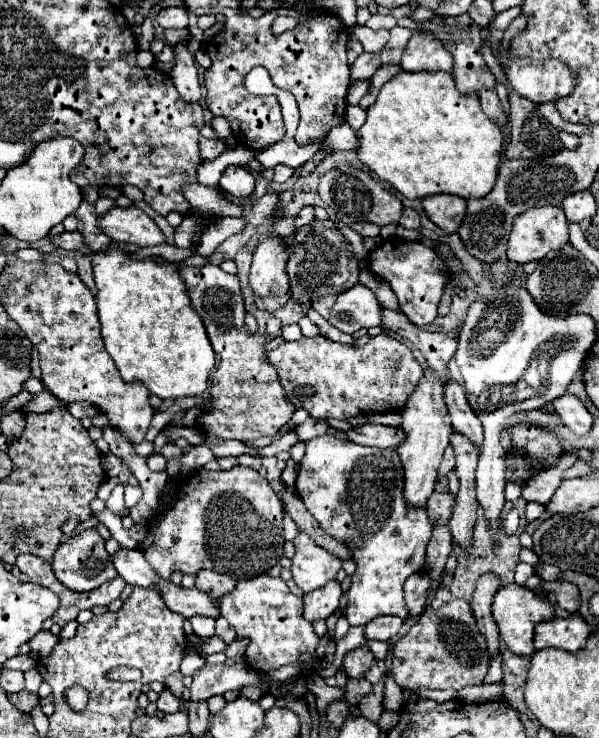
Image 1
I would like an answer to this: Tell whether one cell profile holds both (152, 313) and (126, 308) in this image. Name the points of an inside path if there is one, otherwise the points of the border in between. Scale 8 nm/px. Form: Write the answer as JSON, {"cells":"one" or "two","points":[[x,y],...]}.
{"cells":"one","points":[[139,316]]}

